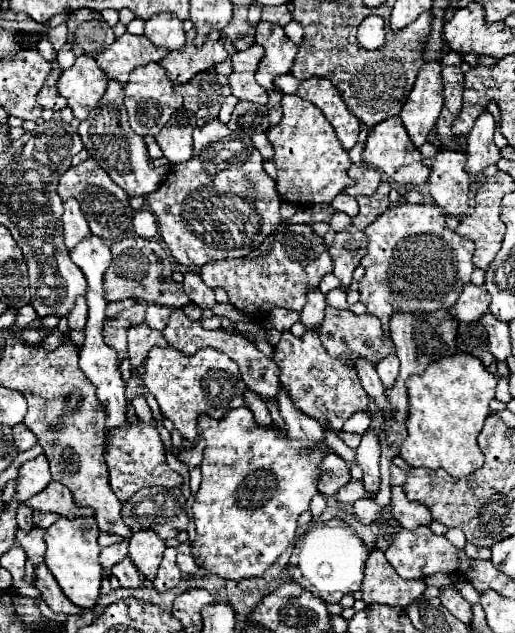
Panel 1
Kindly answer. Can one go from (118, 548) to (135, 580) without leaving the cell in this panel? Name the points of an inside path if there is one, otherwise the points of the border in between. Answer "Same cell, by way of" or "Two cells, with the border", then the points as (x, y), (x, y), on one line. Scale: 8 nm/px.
Two cells, with the border (109, 574), (110, 570), (115, 566), (115, 563), (119, 563), (121, 559), (124, 559), (128, 556)

